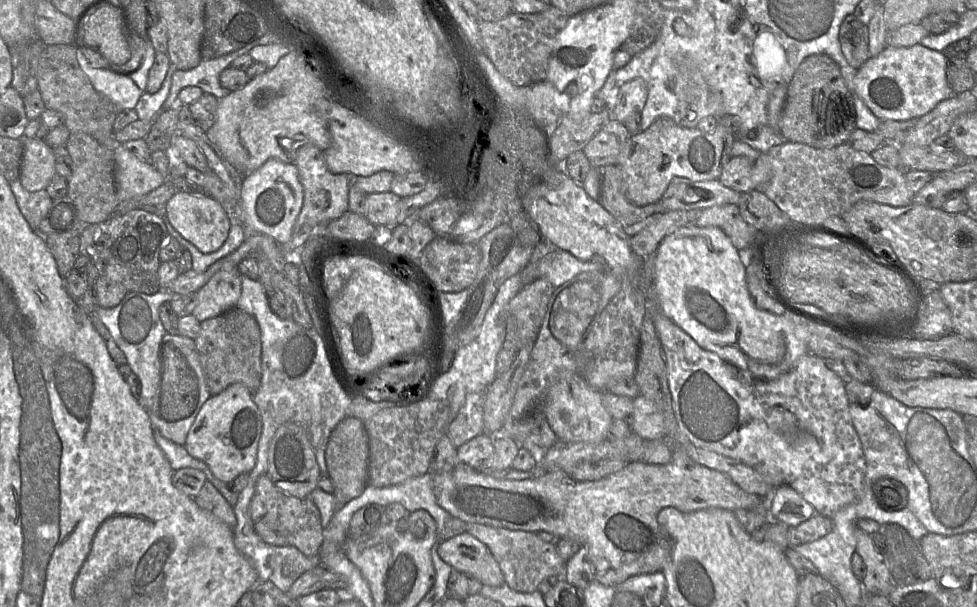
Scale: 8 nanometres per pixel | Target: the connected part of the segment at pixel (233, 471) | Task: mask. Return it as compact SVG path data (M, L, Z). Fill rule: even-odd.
M233 383L219 394L211 395L202 405L188 431L184 448L190 456L203 461L217 479L230 484L238 475L250 473L255 467L261 433L262 418L252 392L241 383Z

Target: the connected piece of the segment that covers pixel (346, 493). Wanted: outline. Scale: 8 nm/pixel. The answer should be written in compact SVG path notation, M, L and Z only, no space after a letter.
M346 417L340 421L330 435L325 458L338 510L360 496L368 485L369 439L364 423L355 417Z

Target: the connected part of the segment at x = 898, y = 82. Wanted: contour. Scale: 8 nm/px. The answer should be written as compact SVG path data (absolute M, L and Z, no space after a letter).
M920 43L911 47L886 47L857 70L856 92L880 120L917 120L954 95L946 78L946 56Z

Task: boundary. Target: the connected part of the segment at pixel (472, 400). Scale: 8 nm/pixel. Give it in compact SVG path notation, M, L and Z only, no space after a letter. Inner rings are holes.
M471 392L456 417L451 422L447 436L454 447L459 448L475 436L484 432L483 406L485 392Z

